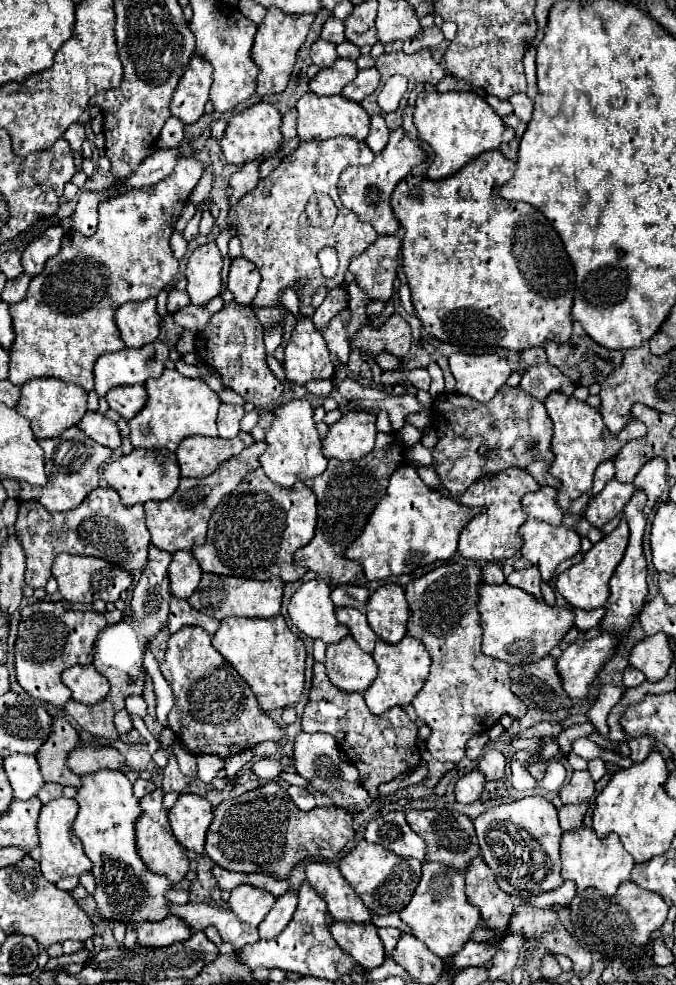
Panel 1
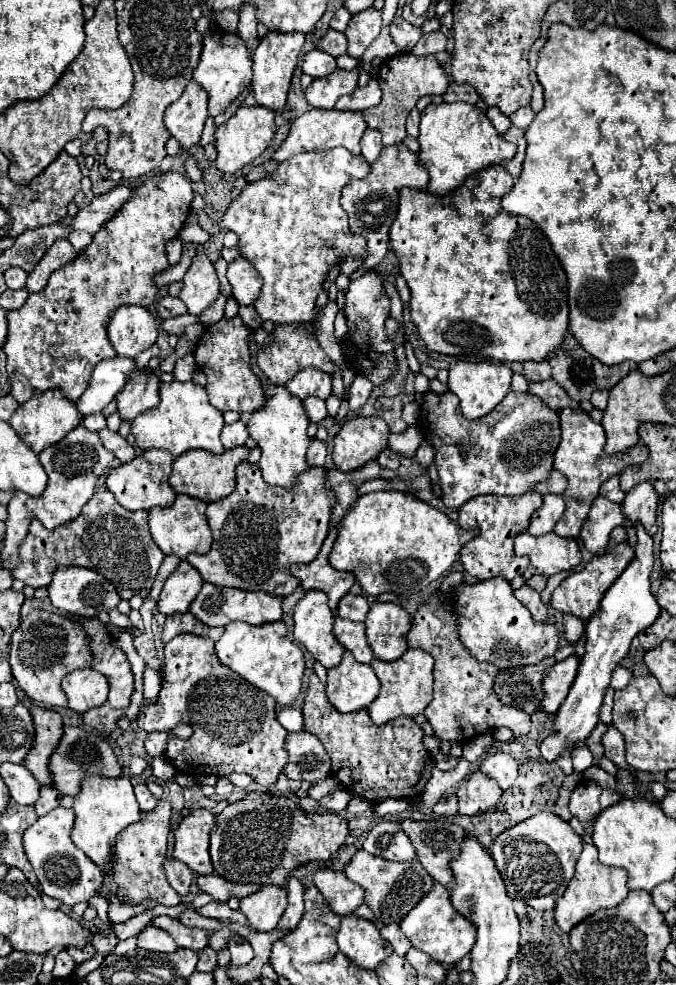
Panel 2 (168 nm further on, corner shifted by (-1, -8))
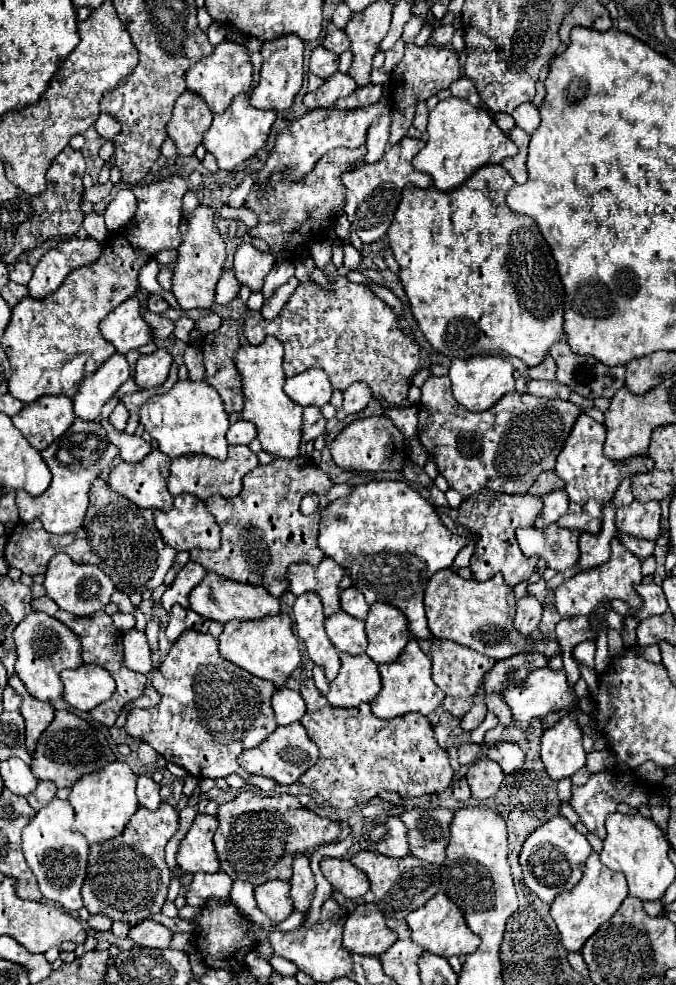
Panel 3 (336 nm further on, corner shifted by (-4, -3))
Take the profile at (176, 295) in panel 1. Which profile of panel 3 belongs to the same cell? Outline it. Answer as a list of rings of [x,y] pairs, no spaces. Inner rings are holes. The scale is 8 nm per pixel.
[[[150,294],[150,298],[148,298],[148,302],[146,302],[146,308],[150,310],[150,312],[156,312],[156,314],[160,314],[160,312],[164,312],[166,308],[170,308],[170,304],[160,296],[160,294]]]

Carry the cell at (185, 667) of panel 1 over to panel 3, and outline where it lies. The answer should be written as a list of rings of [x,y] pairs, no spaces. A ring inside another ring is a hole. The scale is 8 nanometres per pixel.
[[[186,630],[174,642],[172,650],[150,678],[162,698],[154,708],[132,710],[128,714],[124,726],[128,736],[150,744],[168,762],[178,764],[194,778],[216,780],[238,774],[248,780],[250,786],[266,794],[276,788],[274,780],[252,776],[236,762],[244,750],[260,746],[276,728],[270,706],[276,688],[268,680],[260,680],[228,662],[218,650],[218,640],[196,630]]]

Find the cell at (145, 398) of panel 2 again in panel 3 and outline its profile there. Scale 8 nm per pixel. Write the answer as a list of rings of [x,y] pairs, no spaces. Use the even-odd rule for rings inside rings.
[[[158,348],[152,354],[142,354],[136,362],[136,382],[148,390],[148,388],[156,388],[162,386],[168,378],[170,372],[170,364],[172,364],[172,356],[166,348]]]

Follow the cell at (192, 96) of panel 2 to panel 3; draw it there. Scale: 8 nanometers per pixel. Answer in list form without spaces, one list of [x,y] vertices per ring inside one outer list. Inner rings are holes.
[[[184,92],[176,100],[166,130],[168,136],[174,140],[178,154],[192,156],[210,124],[212,124],[212,112],[208,106],[204,106],[204,100],[200,100],[200,96],[192,92]]]

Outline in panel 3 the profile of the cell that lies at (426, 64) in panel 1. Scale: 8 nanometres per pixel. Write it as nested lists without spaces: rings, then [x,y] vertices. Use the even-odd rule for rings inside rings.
[[[406,44],[406,54],[400,60],[400,64],[392,70],[392,80],[390,80],[390,96],[392,96],[390,144],[398,144],[406,136],[408,128],[412,126],[412,118],[414,118],[414,112],[420,100],[428,100],[430,96],[448,88],[458,78],[460,78],[458,52],[450,48],[430,46],[430,44],[422,48],[416,44]]]

